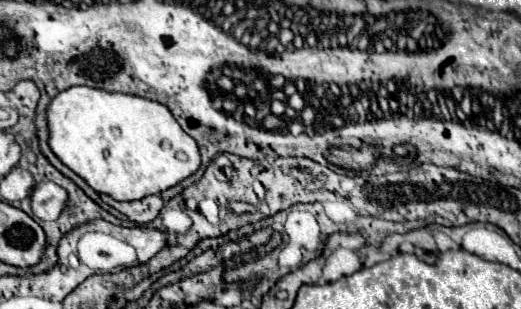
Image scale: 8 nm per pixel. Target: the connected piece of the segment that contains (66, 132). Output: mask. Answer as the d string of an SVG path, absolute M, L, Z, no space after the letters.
M74 85L60 91L46 107L48 119L48 147L52 153L76 175L80 175L96 193L106 193L116 201L138 201L148 195L162 193L182 179L196 173L200 167L200 153L196 141L178 125L170 109L158 101L130 95L110 93L106 89Z

